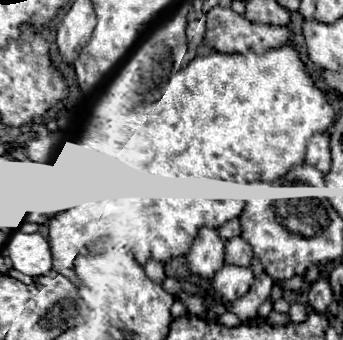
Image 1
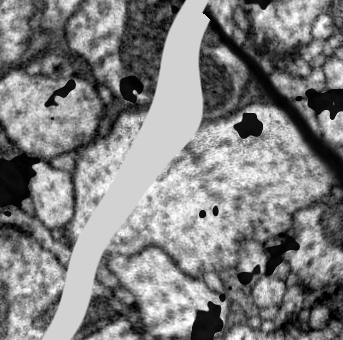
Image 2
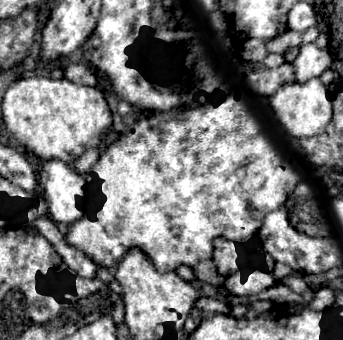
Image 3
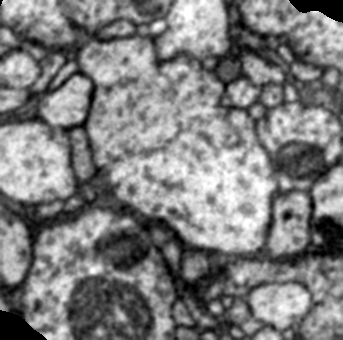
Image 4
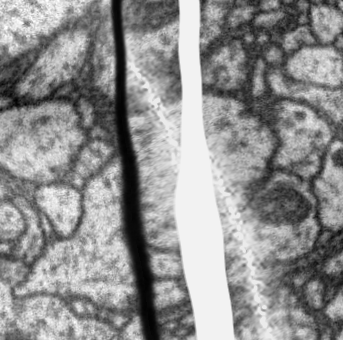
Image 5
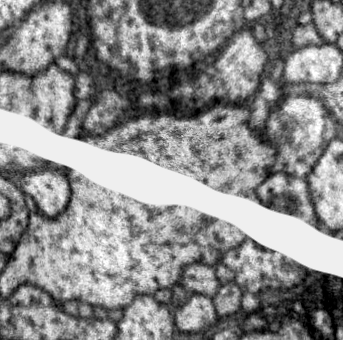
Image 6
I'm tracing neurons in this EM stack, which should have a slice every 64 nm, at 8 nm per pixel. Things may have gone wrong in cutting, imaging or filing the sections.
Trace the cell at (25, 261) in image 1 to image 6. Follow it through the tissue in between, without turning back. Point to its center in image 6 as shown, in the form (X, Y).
(49, 189)

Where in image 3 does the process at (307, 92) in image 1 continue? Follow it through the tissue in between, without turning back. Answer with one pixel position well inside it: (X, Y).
(185, 177)

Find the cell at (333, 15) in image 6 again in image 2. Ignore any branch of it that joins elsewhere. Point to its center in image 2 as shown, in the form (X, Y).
(340, 73)

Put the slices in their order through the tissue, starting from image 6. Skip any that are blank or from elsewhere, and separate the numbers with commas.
6, 5, 4, 3, 2, 1

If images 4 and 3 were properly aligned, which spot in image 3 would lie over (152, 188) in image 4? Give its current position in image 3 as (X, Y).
(177, 136)

